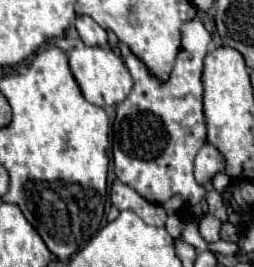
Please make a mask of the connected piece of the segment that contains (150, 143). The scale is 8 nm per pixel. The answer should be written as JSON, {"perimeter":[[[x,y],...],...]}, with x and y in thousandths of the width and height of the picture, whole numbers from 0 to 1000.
{"perimeter":[[[787,67],[717,90],[717,165],[661,300],[614,292],[528,202],[496,210],[496,247],[528,292],[512,360],[457,397],[449,449],[449,644],[598,764],[646,764],[709,727],[732,764],[780,764],[811,734],[764,674],[764,584],[811,532],[811,449],[795,390],[795,247],[835,135]]]}

